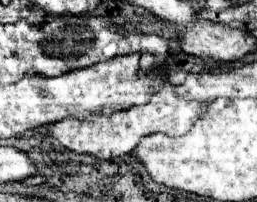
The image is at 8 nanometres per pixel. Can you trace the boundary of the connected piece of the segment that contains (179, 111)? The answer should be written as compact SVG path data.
M166 84L160 92L152 96L152 100L144 106L132 106L130 110L114 112L112 116L86 116L84 120L78 118L64 118L60 122L48 124L46 134L56 138L66 150L74 154L90 154L98 160L110 160L122 154L130 154L140 138L150 134L168 134L180 136L188 125L192 124L200 114L200 102L184 100L176 94L176 86Z

